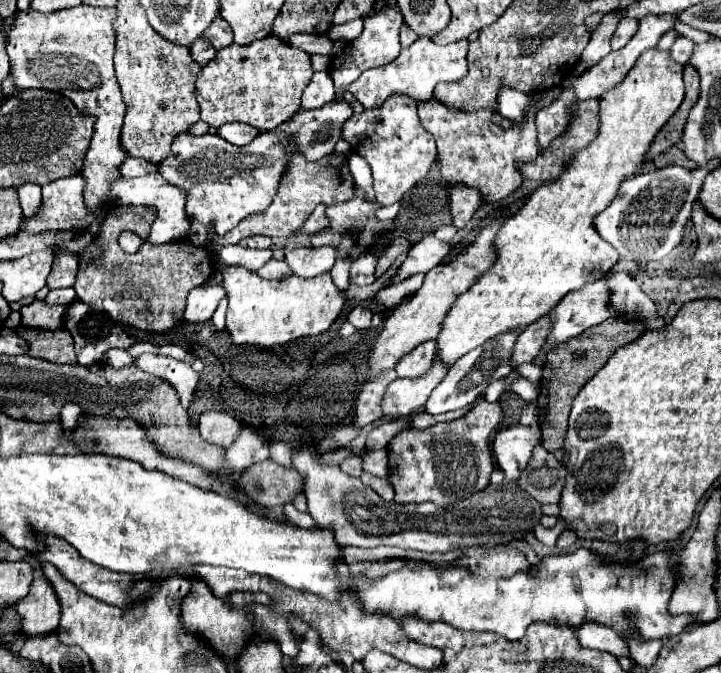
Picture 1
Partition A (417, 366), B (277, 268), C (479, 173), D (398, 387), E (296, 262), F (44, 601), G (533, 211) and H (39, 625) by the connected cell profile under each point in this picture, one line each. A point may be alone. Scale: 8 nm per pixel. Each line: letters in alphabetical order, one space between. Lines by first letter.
A
B
C
D
E
F H
G

